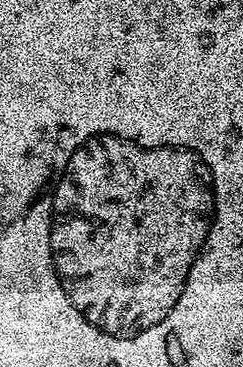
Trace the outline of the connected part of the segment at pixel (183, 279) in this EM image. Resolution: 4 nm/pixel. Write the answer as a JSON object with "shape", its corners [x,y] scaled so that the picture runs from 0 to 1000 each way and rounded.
{"shape":[[[399,351],[399,362],[366,362],[366,373],[333,373],[333,384],[317,384],[317,395],[284,406],[284,428],[267,428],[267,439],[251,439],[251,450],[235,450],[235,460],[218,460],[202,482],[185,482],[185,504],[169,504],[169,515],[152,515],[152,537],[136,537],[136,559],[169,559],[169,580],[185,580],[185,635],[202,635],[202,657],[185,657],[185,668],[202,668],[202,744],[218,744],[235,787],[251,787],[251,809],[284,820],[284,842],[300,842],[300,853],[317,853],[317,864],[333,864],[333,875],[350,875],[366,896],[399,896],[399,907],[416,907],[416,918],[449,918],[449,929],[564,929],[564,918],[597,918],[613,896],[679,886],[679,875],[695,875],[695,853],[712,853],[712,842],[745,831],[745,809],[761,809],[761,787],[778,787],[794,722],[827,711],[827,689],[844,689],[844,668],[860,668],[860,646],[877,646],[877,613],[893,613],[893,471],[877,471],[877,450],[844,439],[844,417],[811,417],[794,395],[728,395],[728,384],[613,384],[613,395],[597,395],[597,384],[564,384],[564,373],[514,373],[514,362],[465,362],[465,351]]]}

